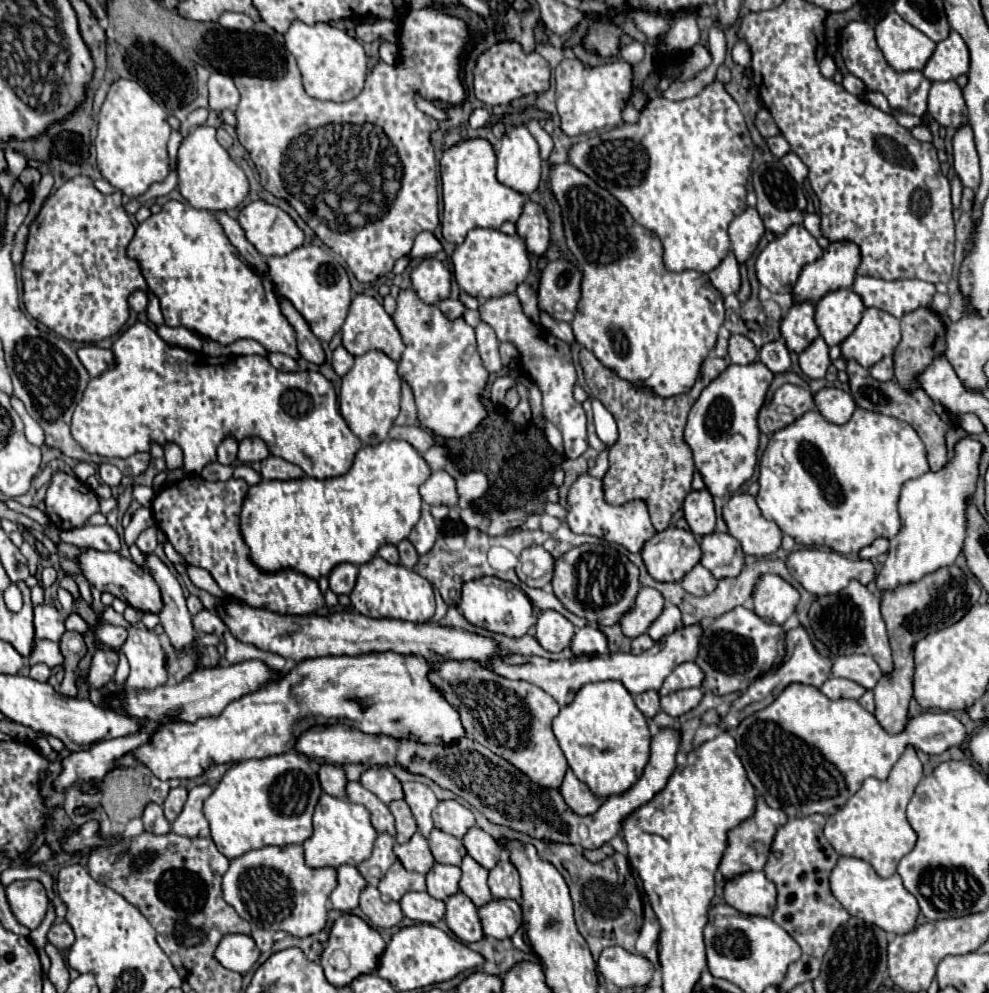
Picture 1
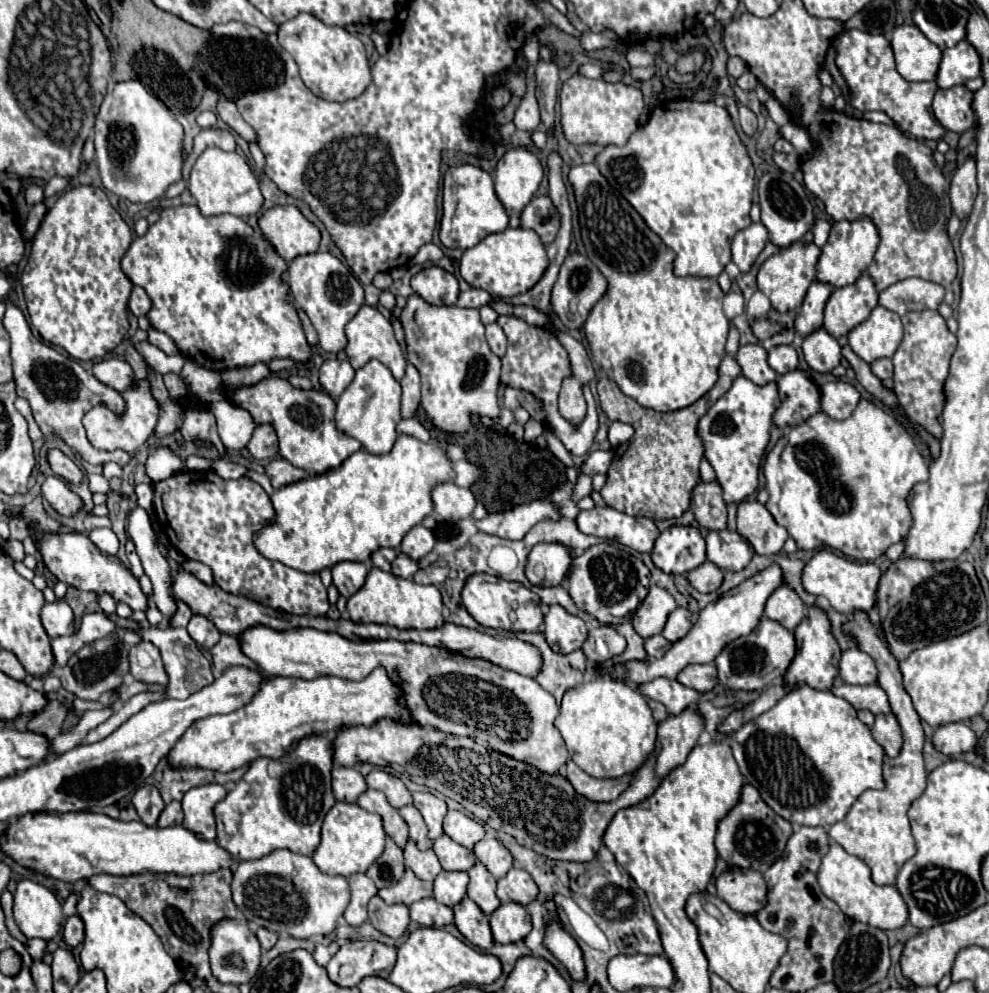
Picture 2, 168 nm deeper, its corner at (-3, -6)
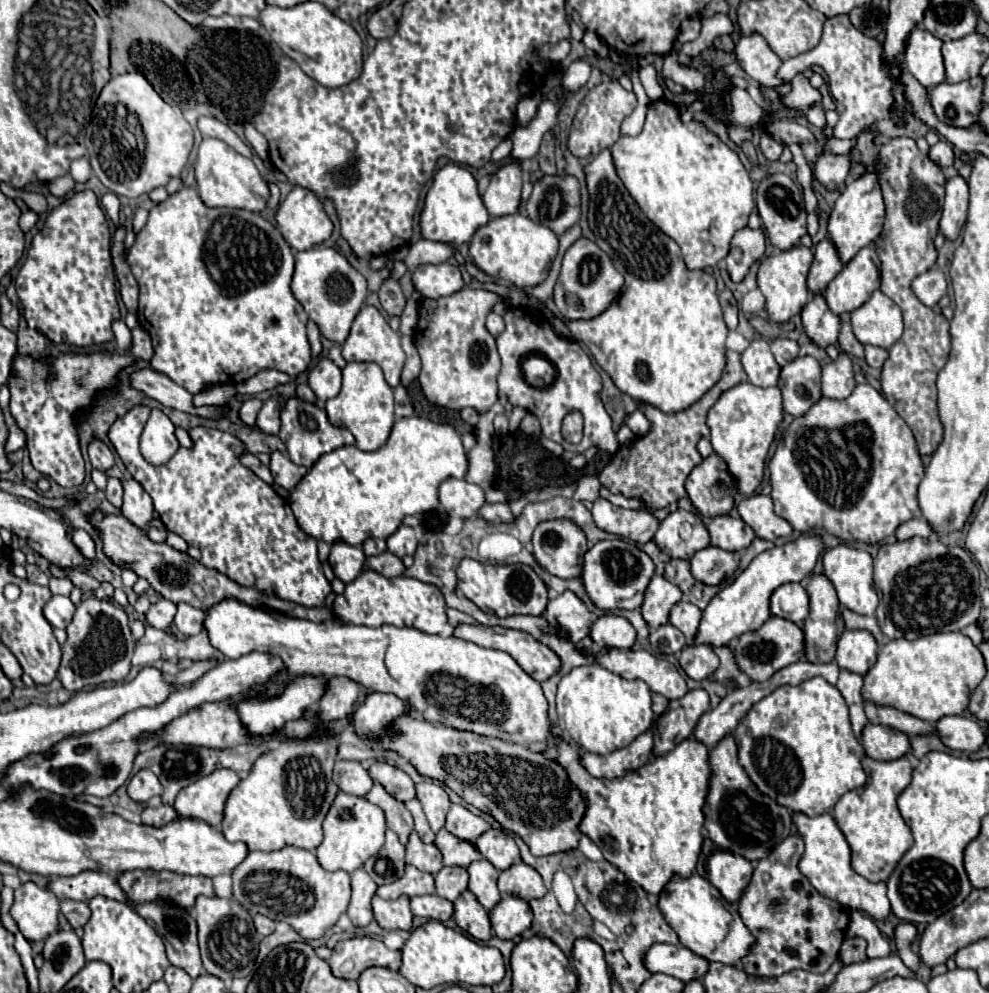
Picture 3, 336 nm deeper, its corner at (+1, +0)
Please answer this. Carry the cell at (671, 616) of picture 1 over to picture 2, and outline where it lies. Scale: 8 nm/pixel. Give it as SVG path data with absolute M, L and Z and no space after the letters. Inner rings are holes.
M676 608L670 616L668 622L662 630L662 636L668 642L676 642L680 638L684 638L688 634L688 630L692 628L692 620L690 620L690 612L686 608Z

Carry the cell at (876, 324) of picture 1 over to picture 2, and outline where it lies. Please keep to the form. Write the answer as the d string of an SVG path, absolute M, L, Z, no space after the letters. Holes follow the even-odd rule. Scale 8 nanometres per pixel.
M876 306L870 318L858 324L848 334L850 348L868 364L880 358L892 358L900 342L902 342L900 316L882 306Z

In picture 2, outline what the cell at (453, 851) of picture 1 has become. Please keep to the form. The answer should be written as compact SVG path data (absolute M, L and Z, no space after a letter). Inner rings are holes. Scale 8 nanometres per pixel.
M446 834L436 838L432 848L434 848L434 852L436 852L444 870L468 870L470 866L476 864L476 858L474 858L472 850L456 844Z

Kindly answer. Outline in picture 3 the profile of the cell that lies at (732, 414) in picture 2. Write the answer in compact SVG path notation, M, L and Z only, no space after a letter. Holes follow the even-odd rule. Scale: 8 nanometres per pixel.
M744 382L724 392L712 406L708 414L710 442L714 446L714 452L720 454L720 458L724 458L724 462L728 464L728 470L734 474L736 486L742 494L752 494L760 486L764 478L768 450L778 426L782 424L782 418L782 394L776 386L760 388L750 382Z

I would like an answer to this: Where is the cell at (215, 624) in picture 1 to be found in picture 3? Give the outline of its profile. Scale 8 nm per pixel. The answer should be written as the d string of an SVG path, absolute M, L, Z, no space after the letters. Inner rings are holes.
M186 602L178 604L176 616L174 616L174 626L184 634L184 636L194 636L202 632L204 628L204 610L198 610Z

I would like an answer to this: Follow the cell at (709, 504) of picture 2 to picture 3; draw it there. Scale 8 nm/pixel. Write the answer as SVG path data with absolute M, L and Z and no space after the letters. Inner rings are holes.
M714 452L704 458L686 480L686 492L704 518L728 514L734 508L732 490L736 490L736 480L728 472L726 462Z

